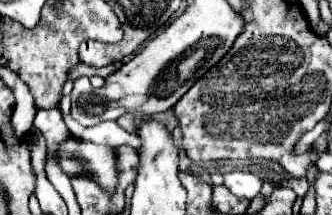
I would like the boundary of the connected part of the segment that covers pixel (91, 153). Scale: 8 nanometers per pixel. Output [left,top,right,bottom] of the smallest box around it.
[61,134,117,192]

